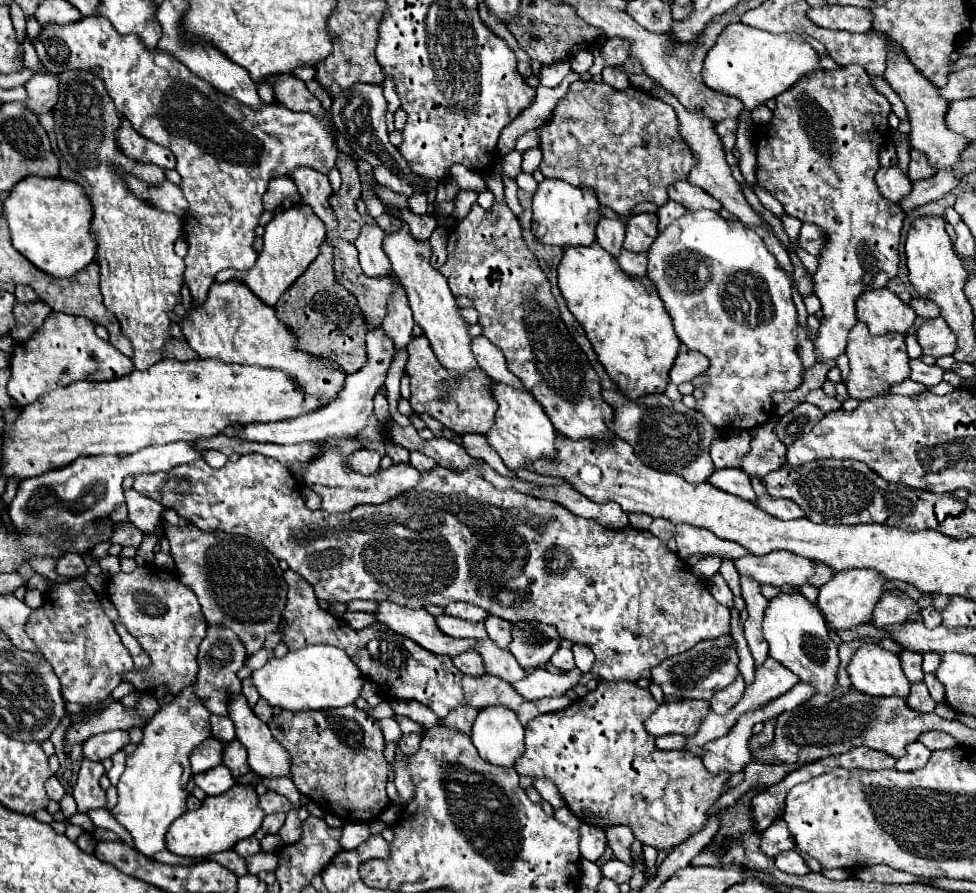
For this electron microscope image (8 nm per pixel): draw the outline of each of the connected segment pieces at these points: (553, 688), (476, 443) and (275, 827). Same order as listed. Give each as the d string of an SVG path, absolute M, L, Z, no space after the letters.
M535 668L515 682L513 688L523 700L541 700L545 696L563 696L579 682L579 678L581 672L577 668L565 674L551 674L547 668Z
M463 434L463 446L465 446L465 450L467 450L467 454L469 454L471 458L481 458L481 460L485 460L485 462L487 462L487 464L491 464L491 468L493 468L495 472L499 472L501 476L517 478L517 474L515 474L515 472L511 472L511 470L503 464L501 456L499 456L495 450L491 450L491 448L489 448L489 442L487 442L487 438L485 438L485 436Z
M283 812L269 814L269 816L265 816L261 830L263 830L265 834L277 834L277 832L279 832L279 828L283 826L283 822L285 822L285 814L283 814Z

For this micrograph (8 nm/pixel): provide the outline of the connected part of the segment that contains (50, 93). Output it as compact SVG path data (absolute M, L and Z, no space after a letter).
M35 74L31 76L31 80L25 84L27 90L27 100L25 106L29 112L33 112L35 116L41 116L45 112L49 112L55 106L59 88L57 88L57 80L51 74Z

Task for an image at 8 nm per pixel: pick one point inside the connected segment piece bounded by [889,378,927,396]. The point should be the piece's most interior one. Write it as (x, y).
(908, 387)

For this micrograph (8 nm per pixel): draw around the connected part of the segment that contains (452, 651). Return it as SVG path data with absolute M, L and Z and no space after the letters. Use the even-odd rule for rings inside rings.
M381 602L373 616L393 632L411 638L433 654L457 656L459 652L475 648L475 640L455 640L451 636L443 636L435 624L435 618L425 608L411 610L393 602Z

